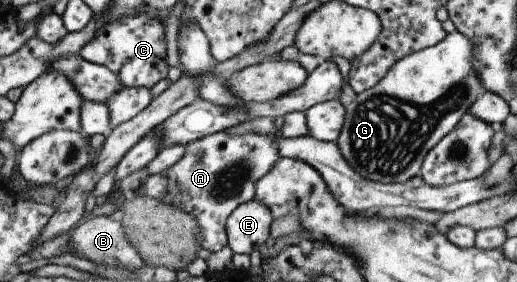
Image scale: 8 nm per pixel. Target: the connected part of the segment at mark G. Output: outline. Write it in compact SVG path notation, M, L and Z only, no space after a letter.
M453 31L435 45L393 62L373 87L355 94L355 98L344 107L343 125L334 142L345 163L366 180L382 184L404 184L419 175L427 152L457 125L467 108L484 92L473 71L471 58L471 42L463 34Z

